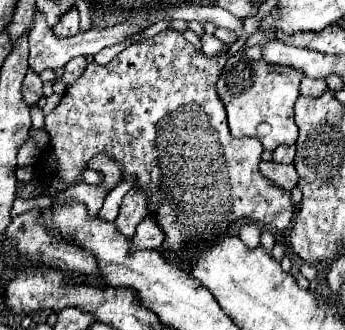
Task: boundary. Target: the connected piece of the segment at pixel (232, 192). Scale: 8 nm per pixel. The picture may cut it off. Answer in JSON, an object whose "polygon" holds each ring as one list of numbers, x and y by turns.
{"polygon":[[165,30,161,34,157,34,155,38,149,38,145,42,135,42,131,46,127,46,117,58,113,58,107,66,99,66,95,62,91,62,87,66,87,70,79,76,79,80,67,88,65,96,61,98,59,106,45,116,45,130,49,132,49,152,47,156,41,160,39,168,37,169,39,174,44,174,42,179,51,179,55,176,63,178,65,184,77,184,83,170,87,168,87,162,95,156,95,154,105,154,109,158,113,158,121,172,123,172,123,178,135,178,135,188,143,190,147,194,147,208,149,208,149,214,153,214,157,220,159,220,159,226,161,230,165,232,165,240,161,244,161,252,165,252,165,258,171,260,173,254,181,252,181,250,189,250,189,248,205,248,205,244,213,244,213,240,219,240,221,236,225,236,227,228,231,224,235,224,237,220,255,220,255,222,261,222,265,228,269,230,285,230,293,218,293,204,291,204,291,196,289,192,281,190,281,188,275,188,269,180,265,180,259,172,259,158,261,158,261,144,259,140,249,140,249,138,233,138,229,128,227,128,227,116,225,116,225,106,223,102,219,100,217,92,215,92,215,82,221,74,221,68,225,66,227,62,227,50,221,50,217,56,205,56,201,50,195,50,193,44,189,44,181,32,175,32,175,30]]}

